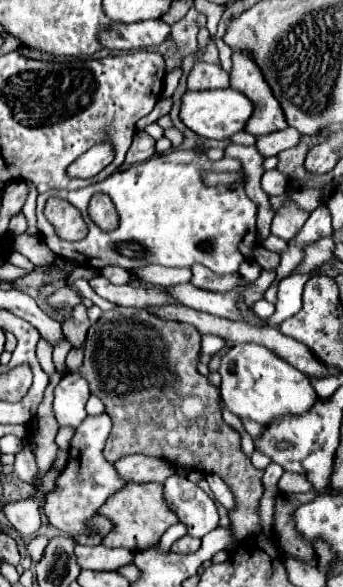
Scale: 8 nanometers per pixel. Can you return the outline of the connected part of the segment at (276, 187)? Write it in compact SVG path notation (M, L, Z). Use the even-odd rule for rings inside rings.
M274 168L274 170L266 170L262 174L260 186L268 196L282 196L286 190L286 182L288 182L288 178L280 170Z

